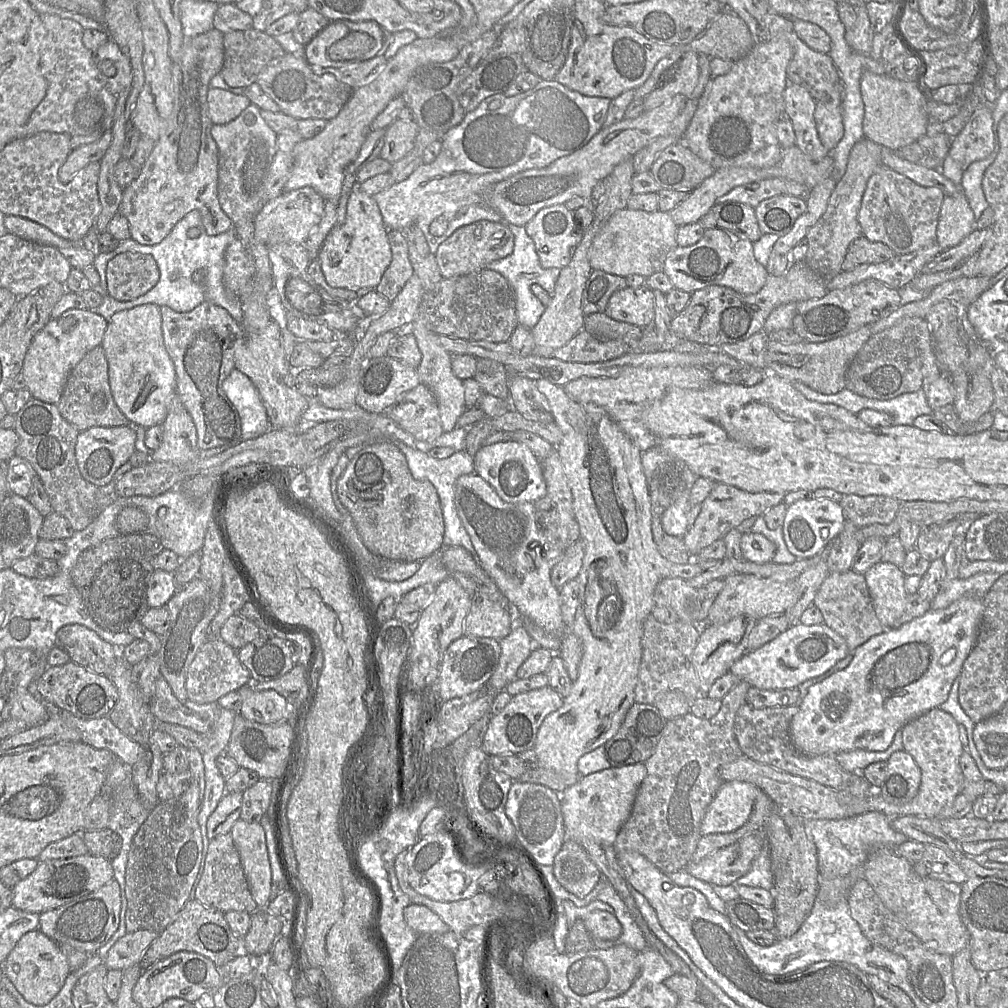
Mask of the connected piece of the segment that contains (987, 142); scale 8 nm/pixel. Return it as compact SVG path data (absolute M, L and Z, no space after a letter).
M977 109L963 127L952 138L951 146L940 172L957 186L961 185L966 169L975 161L987 158L994 148L992 111Z

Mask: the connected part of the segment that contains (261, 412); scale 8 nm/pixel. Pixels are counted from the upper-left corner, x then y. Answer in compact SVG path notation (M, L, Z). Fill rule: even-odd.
M233 369L223 381L223 390L240 416L242 441L272 430L259 392L248 376Z

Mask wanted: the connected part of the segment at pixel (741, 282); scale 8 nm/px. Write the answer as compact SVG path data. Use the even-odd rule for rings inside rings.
M706 229L703 237L691 246L677 246L666 258L664 273L674 287L689 292L711 285L732 288L741 294L754 294L766 283L767 269L754 255L753 242L726 229Z

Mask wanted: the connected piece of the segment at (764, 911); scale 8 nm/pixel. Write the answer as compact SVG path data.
M742 897L725 902L725 914L734 927L744 931L774 930L775 912L773 907L765 907Z

